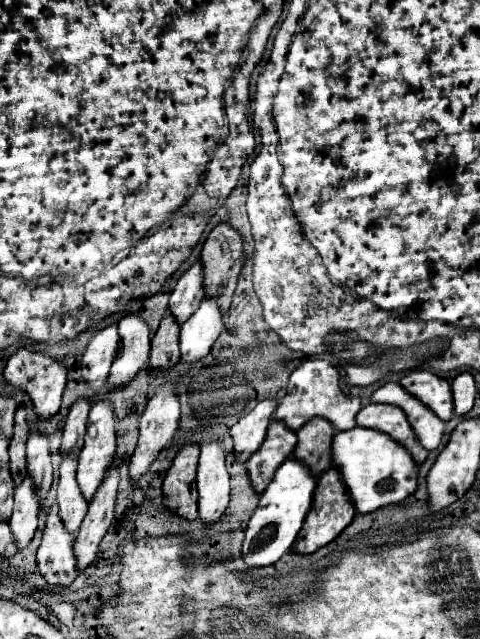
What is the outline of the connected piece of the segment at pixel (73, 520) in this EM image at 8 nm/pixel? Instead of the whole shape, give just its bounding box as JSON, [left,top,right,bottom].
[57,453,87,533]

